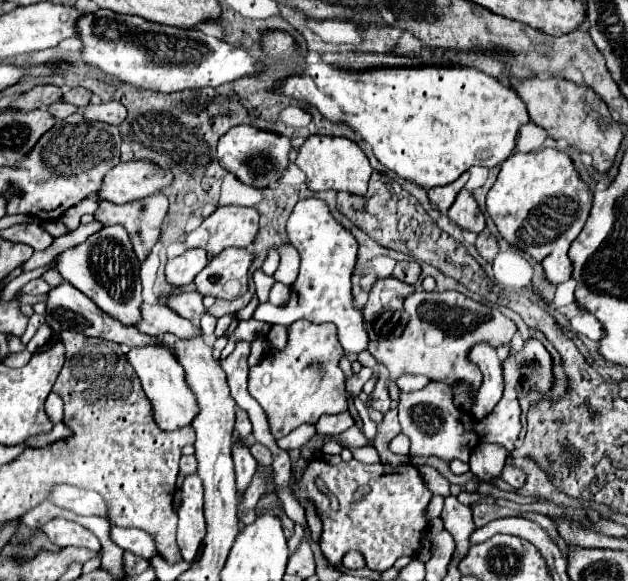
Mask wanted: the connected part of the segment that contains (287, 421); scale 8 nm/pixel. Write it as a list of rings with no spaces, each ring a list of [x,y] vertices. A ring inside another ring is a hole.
[[[301,319],[289,325],[289,341],[283,351],[271,349],[259,365],[251,367],[249,393],[263,407],[275,439],[289,435],[303,423],[317,423],[325,413],[347,411],[345,375],[339,369],[341,355],[343,347],[339,345],[335,325],[313,325]]]

